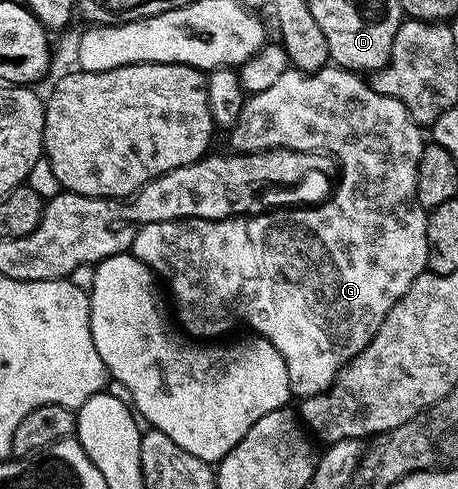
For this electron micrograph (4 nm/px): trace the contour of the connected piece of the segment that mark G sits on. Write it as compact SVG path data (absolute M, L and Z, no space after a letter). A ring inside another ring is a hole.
M327 67L317 69L314 73L301 73L299 69L287 68L286 73L280 75L280 79L276 79L276 83L272 83L272 87L268 87L268 91L258 92L247 98L241 109L240 119L229 130L228 137L230 137L231 143L229 146L233 152L239 153L288 149L303 150L305 153L324 153L337 160L344 159L344 177L337 178L339 181L338 186L334 189L334 198L326 200L323 205L318 205L315 209L282 209L279 213L263 212L262 215L266 219L266 225L262 225L262 237L266 237L266 265L258 265L258 269L250 269L250 265L246 265L246 261L250 261L250 257L254 257L254 253L258 253L258 249L262 249L262 245L250 245L250 237L254 237L254 233L258 233L258 229L254 229L254 225L242 225L242 229L234 229L234 225L222 225L222 229L226 229L226 233L218 233L218 225L214 225L214 233L210 233L210 225L180 225L177 221L148 223L136 235L132 246L134 257L154 270L155 274L164 282L169 300L172 302L173 316L176 318L177 324L191 338L222 339L227 336L225 333L229 329L234 329L237 325L251 325L254 328L251 330L257 336L268 339L268 343L272 343L272 347L276 347L276 351L280 351L280 355L284 359L284 367L288 367L290 391L295 398L305 399L317 393L324 393L330 388L330 384L338 378L339 373L349 365L350 360L356 355L360 355L360 351L364 351L364 347L368 347L368 343L376 335L380 323L384 323L388 311L392 311L392 307L402 298L404 291L408 291L408 287L412 287L412 283L420 274L427 272L427 210L422 208L416 195L416 171L424 144L422 133L423 130L420 126L408 115L404 103L380 95L376 90L371 89L359 74L351 70ZM242 233L246 233L246 245L230 245L230 241L238 241L238 237L242 237Z

